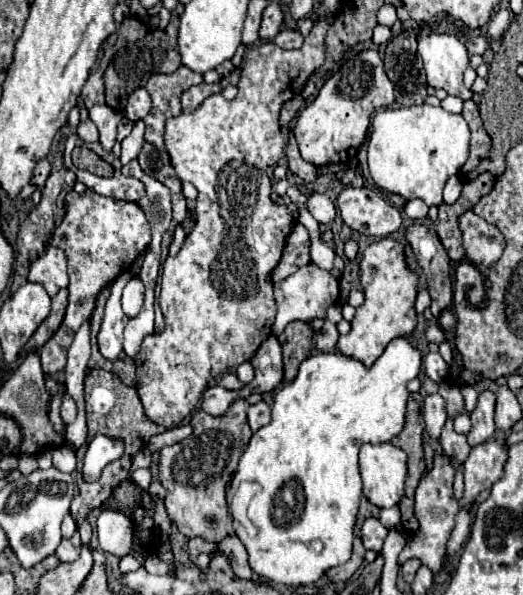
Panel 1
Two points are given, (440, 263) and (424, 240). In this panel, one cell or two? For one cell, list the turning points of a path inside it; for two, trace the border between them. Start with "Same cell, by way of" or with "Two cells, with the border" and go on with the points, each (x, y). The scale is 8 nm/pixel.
Same cell, by way of (440, 249)

